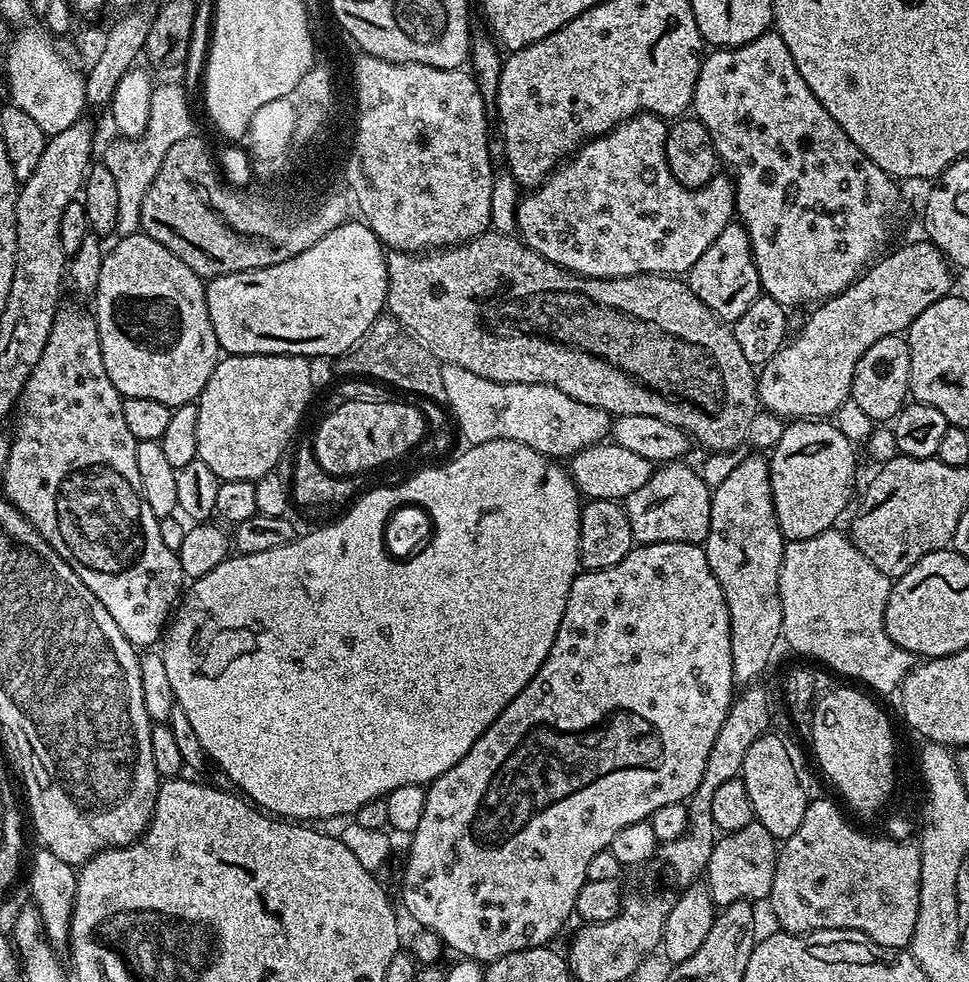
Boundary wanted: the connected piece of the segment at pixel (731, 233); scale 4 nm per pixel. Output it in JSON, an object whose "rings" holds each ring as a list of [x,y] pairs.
{"rings":[[[733,222],[706,246],[706,254],[694,262],[694,266],[686,273],[686,282],[698,298],[719,320],[735,322],[746,314],[750,302],[757,300],[762,295],[760,279],[758,278],[758,266],[752,257],[752,247],[748,232],[744,225]]]}

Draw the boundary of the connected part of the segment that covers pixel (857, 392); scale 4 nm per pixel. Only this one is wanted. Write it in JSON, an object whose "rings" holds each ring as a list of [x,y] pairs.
{"rings":[[[903,335],[878,338],[862,358],[858,358],[858,366],[854,366],[852,394],[850,399],[858,402],[862,414],[866,414],[873,422],[880,420],[895,421],[896,415],[909,403],[910,393],[910,346]]]}

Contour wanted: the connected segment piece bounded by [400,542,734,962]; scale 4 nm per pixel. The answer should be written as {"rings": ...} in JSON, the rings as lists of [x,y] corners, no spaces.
{"rings":[[[674,542],[645,544],[633,547],[632,551],[626,554],[626,558],[622,558],[622,562],[618,562],[614,566],[581,571],[570,586],[570,594],[566,598],[566,610],[562,614],[562,622],[558,626],[554,646],[550,646],[550,654],[546,654],[546,662],[542,662],[538,674],[534,674],[534,678],[530,678],[530,682],[525,688],[506,706],[506,710],[502,710],[502,714],[498,714],[498,718],[494,718],[494,722],[482,734],[482,738],[478,738],[478,742],[474,742],[474,746],[470,746],[470,750],[466,750],[466,758],[462,758],[462,762],[450,766],[450,770],[446,770],[446,774],[442,774],[427,785],[426,810],[422,810],[422,819],[418,821],[418,830],[411,833],[412,845],[408,848],[408,869],[404,872],[404,885],[400,888],[400,896],[404,899],[405,910],[420,923],[421,929],[433,932],[445,949],[453,948],[457,952],[455,955],[460,958],[491,962],[506,954],[514,954],[518,950],[545,947],[559,934],[560,927],[568,919],[573,919],[578,890],[582,890],[582,886],[588,880],[586,869],[590,866],[590,858],[594,858],[594,854],[611,849],[612,839],[614,834],[618,834],[618,830],[630,826],[630,822],[648,820],[654,814],[654,810],[658,810],[658,806],[670,806],[687,801],[692,791],[698,786],[698,782],[702,782],[702,770],[706,770],[706,758],[710,758],[710,746],[714,746],[714,738],[718,738],[718,730],[722,730],[722,722],[726,718],[728,707],[732,705],[734,699],[732,688],[734,689],[734,681],[732,679],[728,607],[726,606],[726,598],[722,594],[722,586],[718,586],[718,578],[714,578],[714,574],[710,570],[710,562],[701,545],[675,544]]]}

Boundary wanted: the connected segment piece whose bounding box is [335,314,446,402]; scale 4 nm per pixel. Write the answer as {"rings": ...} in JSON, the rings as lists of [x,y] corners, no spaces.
{"rings":[[[381,314],[366,330],[366,334],[343,356],[335,361],[344,378],[367,378],[389,389],[412,392],[413,397],[425,396],[428,400],[446,401],[446,385],[442,382],[442,364],[420,341],[413,338],[391,314]]]}

